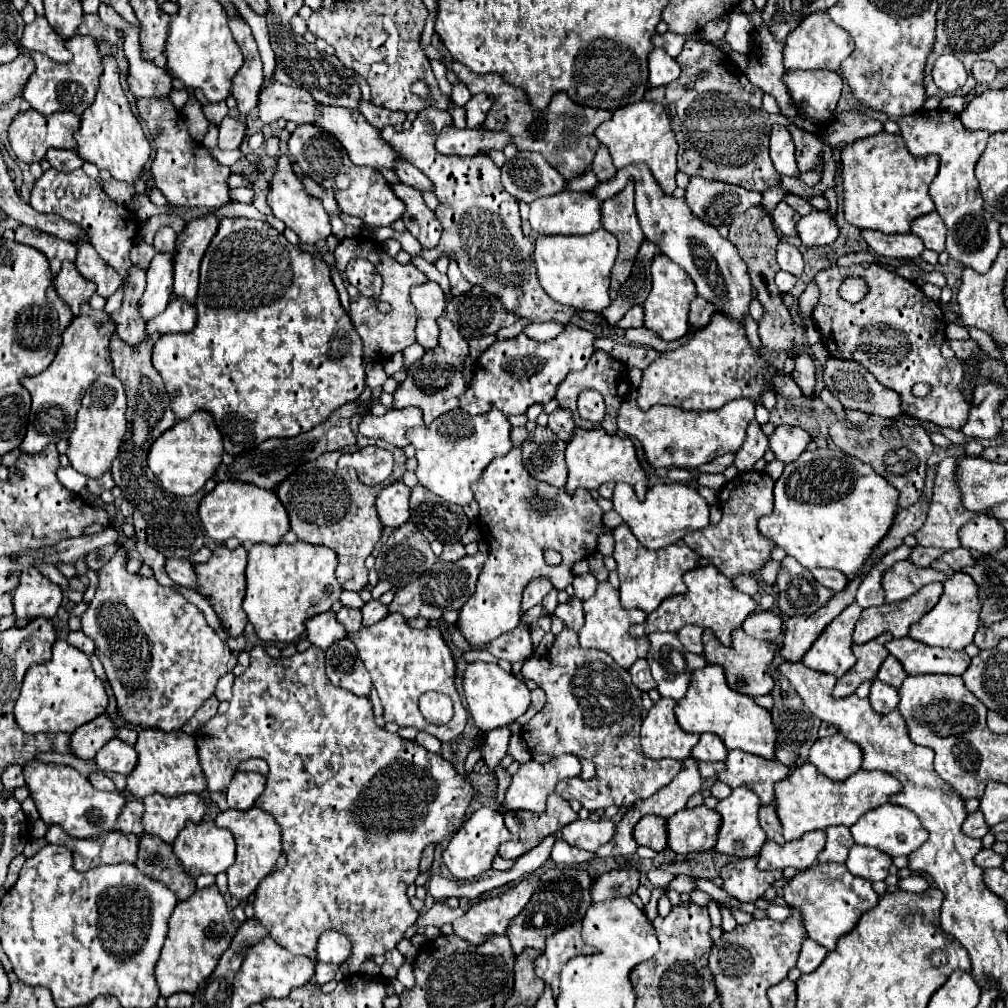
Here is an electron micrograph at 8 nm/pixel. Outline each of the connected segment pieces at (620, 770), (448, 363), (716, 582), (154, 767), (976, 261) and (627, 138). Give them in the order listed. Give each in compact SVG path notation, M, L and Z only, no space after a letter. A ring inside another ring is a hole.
M564 628L548 654L524 662L522 676L534 680L546 694L544 708L522 726L522 738L530 754L548 754L552 758L574 754L596 766L596 774L590 780L576 776L556 786L554 792L564 800L576 798L590 812L608 806L630 806L650 798L680 772L682 762L670 758L652 760L642 754L638 740L642 692L636 690L628 670L618 666L608 654L582 648L576 632Z
M446 316L438 318L438 326L440 326L440 344L432 350L426 350L424 356L416 364L412 364L406 380L400 382L396 392L392 394L394 396L394 402L392 402L394 408L406 408L406 406L420 408L424 412L424 424L426 426L434 418L438 418L440 414L444 414L452 408L458 408L458 396L466 392L462 368L464 368L464 362L468 358L468 342L460 336L458 328ZM424 370L440 370L440 372L434 372L432 378L424 380L422 378Z
M712 564L698 566L698 568L690 570L688 574L684 574L684 584L688 586L686 594L664 600L658 610L648 614L646 626L644 626L646 634L656 632L656 630L658 632L678 632L686 624L696 624L696 626L714 630L716 638L724 646L730 646L732 644L732 638L730 638L732 630L742 626L742 622L750 616L750 612L756 610L754 598L744 592L738 592L732 586L732 582L726 576L722 576Z
M146 728L138 734L136 740L136 752L138 752L138 766L128 776L126 790L136 798L146 798L150 794L164 794L164 796L176 796L176 794L200 794L206 790L206 780L202 774L202 768L198 764L198 752L196 742L190 734L182 730L174 732L162 732Z
M920 110L912 116L900 118L898 126L910 154L940 156L940 170L932 180L930 196L936 204L936 212L948 226L946 252L962 266L968 266L980 274L988 272L1002 248L1002 240L998 236L1000 224L982 208L982 196L978 192L974 166L984 152L990 134L986 130L966 130L960 124L960 118L950 110Z
M634 102L628 104L624 108L618 108L612 118L608 122L604 122L598 130L596 130L596 138L600 140L600 144L604 144L610 150L610 158L616 166L616 170L634 164L634 162L644 162L652 176L656 178L656 182L660 184L664 194L672 194L676 188L676 152L678 152L678 144L674 138L674 132L670 128L668 122L668 114L664 110L662 104L656 102Z

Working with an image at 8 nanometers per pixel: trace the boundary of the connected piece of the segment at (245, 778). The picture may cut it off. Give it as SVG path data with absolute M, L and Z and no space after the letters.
M236 772L228 786L228 806L234 810L248 810L264 792L266 778L256 772Z

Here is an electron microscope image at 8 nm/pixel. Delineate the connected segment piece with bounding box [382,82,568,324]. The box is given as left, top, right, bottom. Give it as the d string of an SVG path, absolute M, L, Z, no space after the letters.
M426 82L412 84L412 92L426 102L426 108L418 112L418 118L410 129L398 134L388 126L382 130L382 138L404 160L414 164L432 180L432 192L438 198L436 218L442 224L442 238L436 248L422 248L422 256L432 264L440 256L456 260L468 282L480 286L486 294L500 298L504 310L516 314L518 318L528 318L534 324L550 320L568 324L568 320L562 318L564 306L548 298L538 282L534 244L522 234L518 202L504 190L500 182L500 168L488 156L442 156L434 148L434 140L436 134L452 122L452 118L446 110L438 110L430 104L430 90Z

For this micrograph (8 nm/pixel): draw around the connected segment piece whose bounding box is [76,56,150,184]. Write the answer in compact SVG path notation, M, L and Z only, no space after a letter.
M104 56L102 64L104 64L104 72L98 82L96 98L92 106L84 110L80 118L80 128L76 130L76 142L78 142L76 152L80 154L82 160L92 162L98 168L106 168L112 174L112 178L134 184L134 180L140 176L144 164L150 158L150 144L144 136L138 118L132 114L124 88L120 86L120 72L116 58Z

